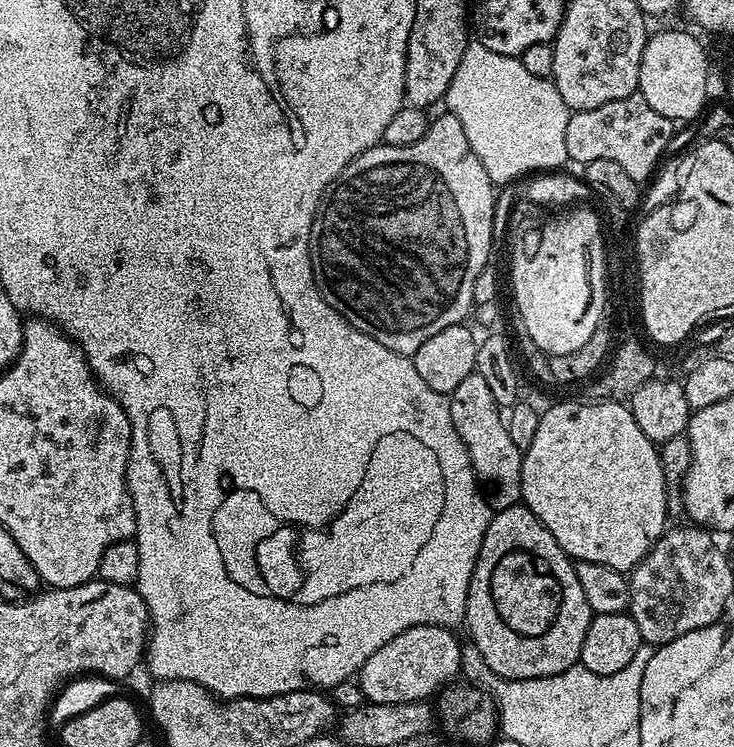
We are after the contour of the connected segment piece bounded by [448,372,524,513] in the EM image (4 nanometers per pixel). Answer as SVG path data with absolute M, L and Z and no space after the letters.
M471 372L459 386L454 386L448 396L448 405L450 418L454 418L454 430L458 430L458 438L462 438L468 448L472 468L488 499L489 508L493 513L498 513L521 503L522 450L514 446L514 441L510 439L502 409L494 402L494 394L490 394L490 385L482 379L482 374Z

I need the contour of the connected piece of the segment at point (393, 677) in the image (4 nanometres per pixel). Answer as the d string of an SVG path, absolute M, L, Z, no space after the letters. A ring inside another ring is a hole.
M442 624L414 626L398 634L398 638L390 638L390 642L382 646L382 650L374 650L374 654L366 658L358 673L358 683L365 701L370 704L418 702L432 698L436 691L439 693L445 685L452 682L447 680L461 675L462 640L452 632L455 631L451 627Z

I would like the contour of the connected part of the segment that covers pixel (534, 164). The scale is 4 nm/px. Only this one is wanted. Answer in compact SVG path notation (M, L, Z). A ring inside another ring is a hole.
M470 42L444 104L462 122L462 130L466 130L466 138L493 185L519 181L537 170L560 170L569 163L566 122L570 109L551 79L534 78L517 57L494 54L494 50Z

